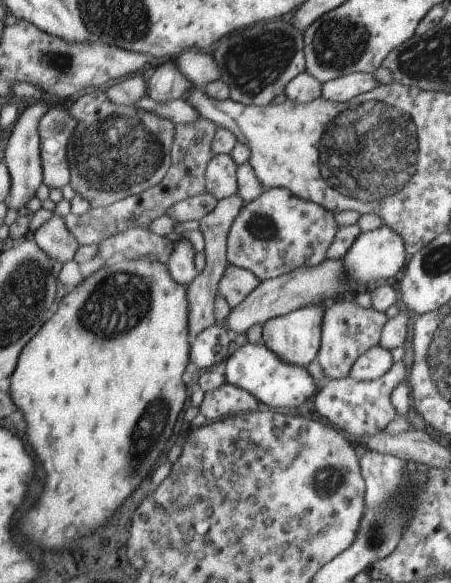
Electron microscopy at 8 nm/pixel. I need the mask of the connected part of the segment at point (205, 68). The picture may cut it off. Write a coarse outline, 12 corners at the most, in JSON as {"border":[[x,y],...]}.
{"border":[[187,50],[175,64],[197,89],[220,80],[211,54]]}

